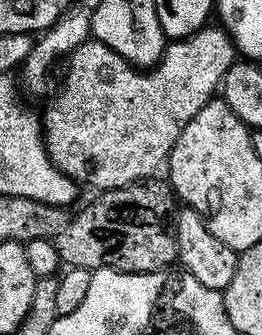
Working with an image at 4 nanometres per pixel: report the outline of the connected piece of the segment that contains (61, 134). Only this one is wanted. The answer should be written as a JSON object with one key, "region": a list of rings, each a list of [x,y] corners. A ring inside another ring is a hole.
{"region":[[[205,25],[185,39],[171,40],[154,67],[134,67],[114,49],[110,49],[95,37],[89,37],[78,49],[67,56],[68,72],[64,75],[64,88],[52,107],[42,115],[44,146],[49,152],[68,151],[67,174],[80,181],[88,171],[88,179],[96,189],[131,187],[165,166],[168,154],[174,149],[174,141],[190,125],[190,117],[202,109],[221,90],[224,74],[237,62],[235,43],[223,26]]]}

